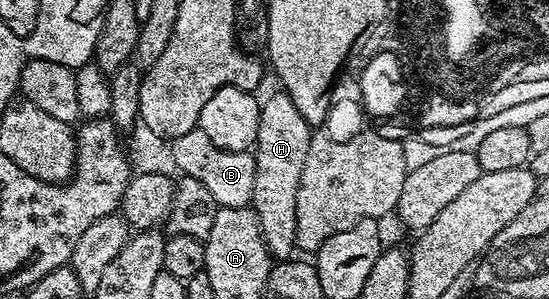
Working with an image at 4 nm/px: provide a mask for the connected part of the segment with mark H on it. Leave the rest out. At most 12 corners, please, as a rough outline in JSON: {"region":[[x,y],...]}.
{"region":[[288,94],[261,101],[250,205],[276,260],[297,253],[313,127]]}

